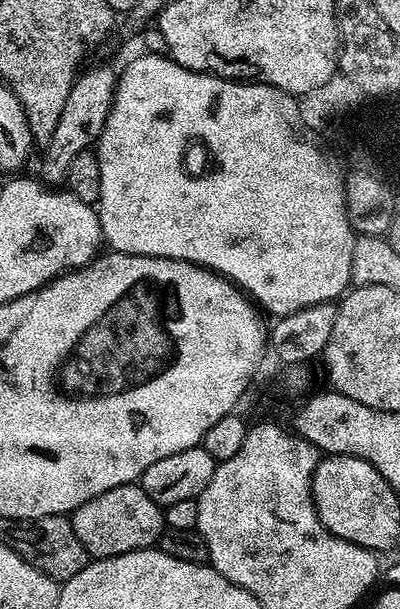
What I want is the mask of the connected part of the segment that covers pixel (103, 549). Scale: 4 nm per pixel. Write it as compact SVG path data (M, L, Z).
M138 483L122 484L97 498L89 498L80 508L70 513L69 519L81 546L85 546L88 557L102 558L136 552L142 548L154 548L159 535L165 530L165 512Z

